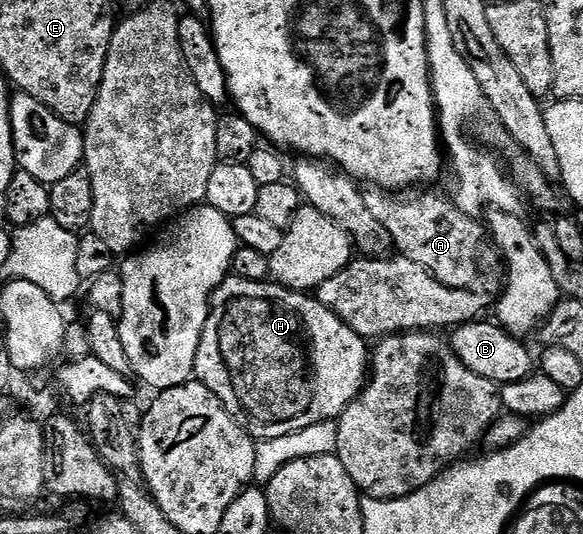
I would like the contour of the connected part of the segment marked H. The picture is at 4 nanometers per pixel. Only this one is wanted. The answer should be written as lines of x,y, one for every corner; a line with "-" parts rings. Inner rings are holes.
233,274
227,276
219,288
214,291
210,317
202,331
200,346
196,350
196,362
194,363
194,376
197,383
202,384
228,410
233,418
255,442
270,440
272,438
284,438
284,434
296,434
307,430
318,423
337,421
338,417
349,404
362,392
368,383
368,373
372,368
372,352
367,341
352,326
348,326
328,306
321,304
313,295
305,292
294,292
291,288
281,288
273,282
252,282

